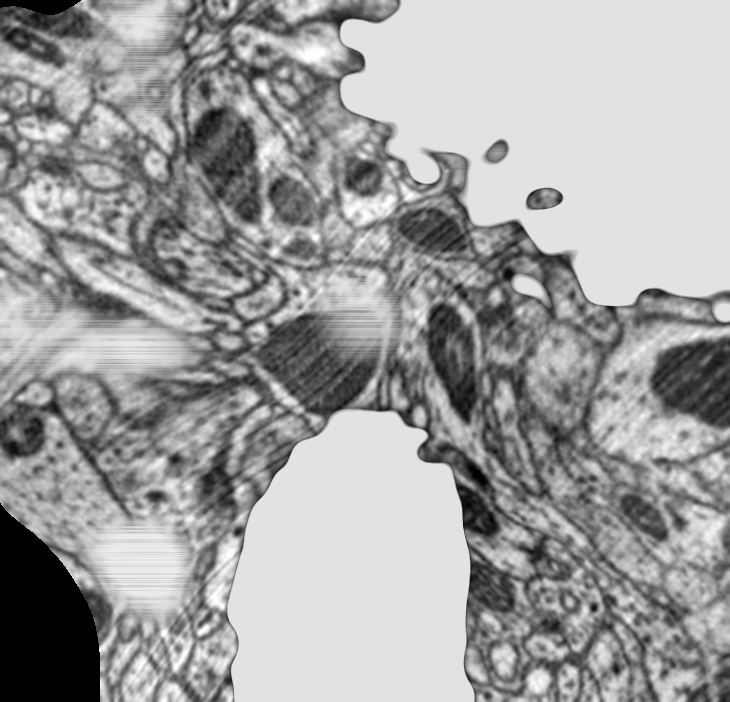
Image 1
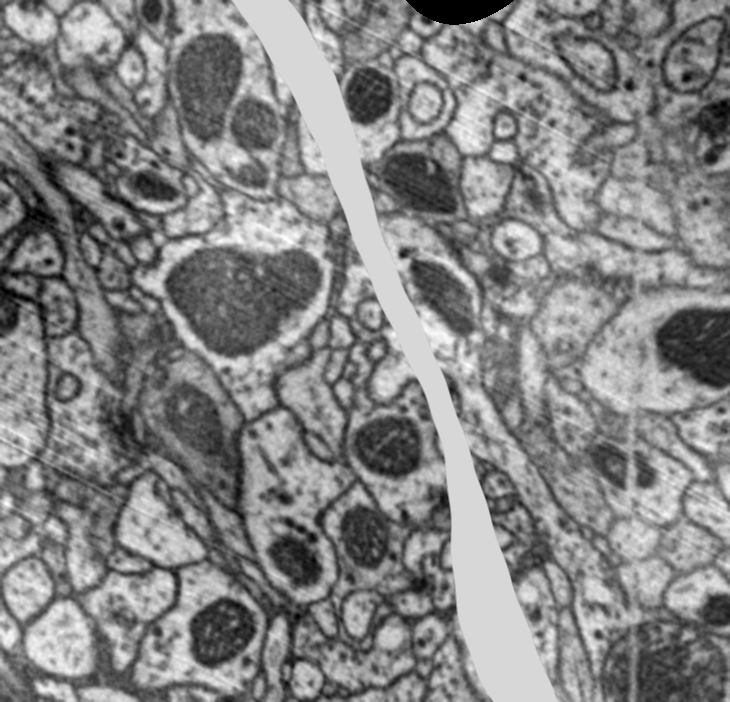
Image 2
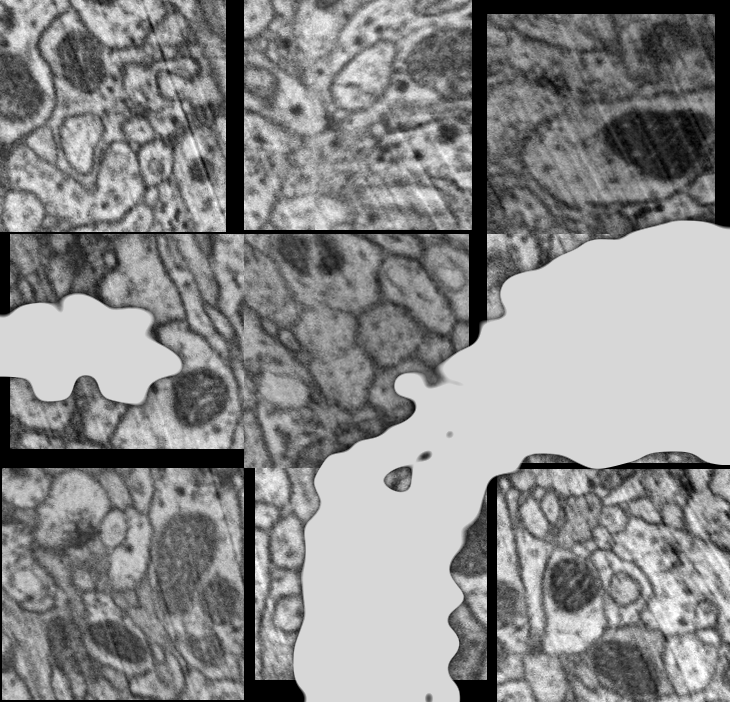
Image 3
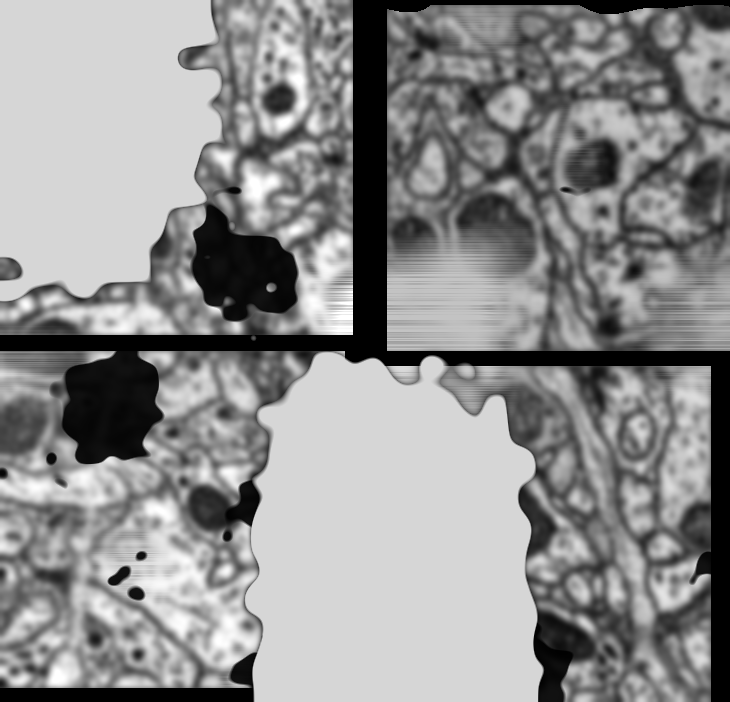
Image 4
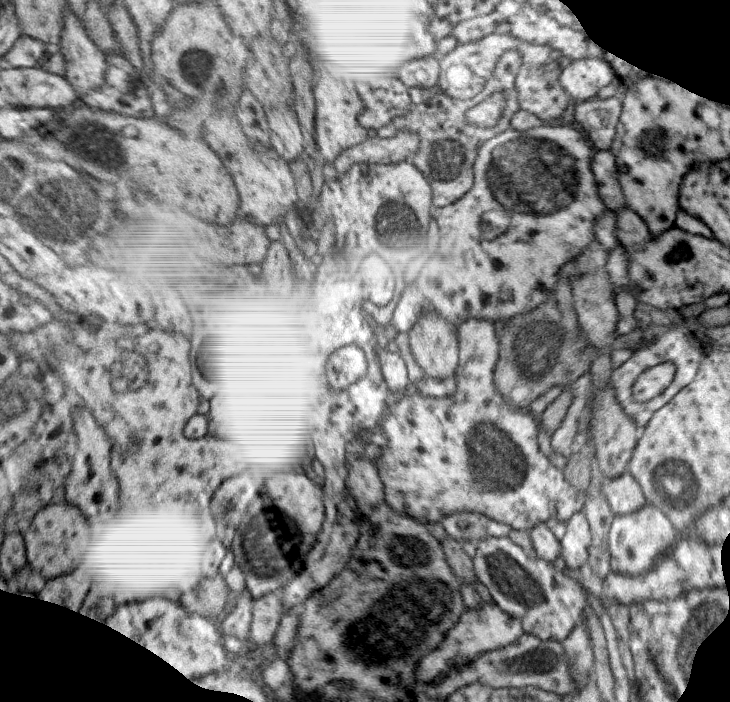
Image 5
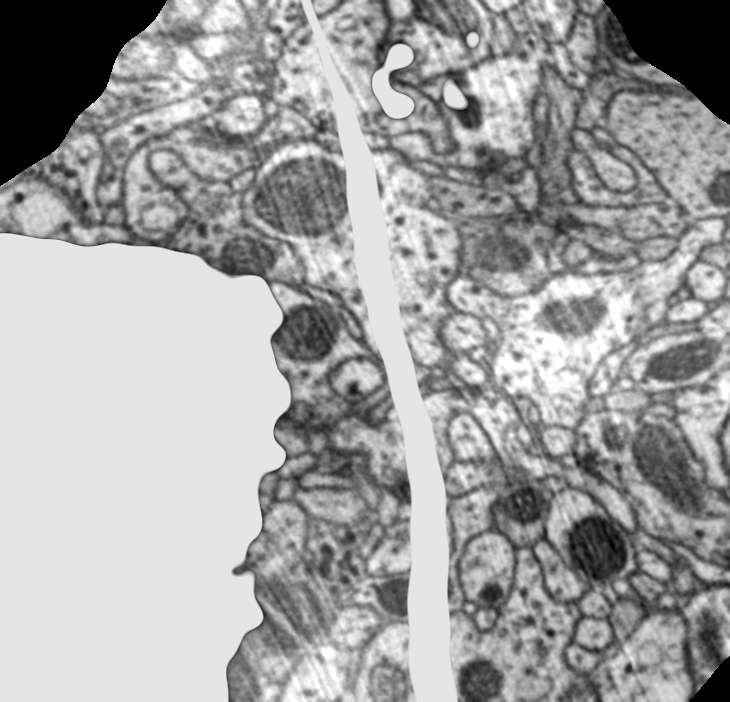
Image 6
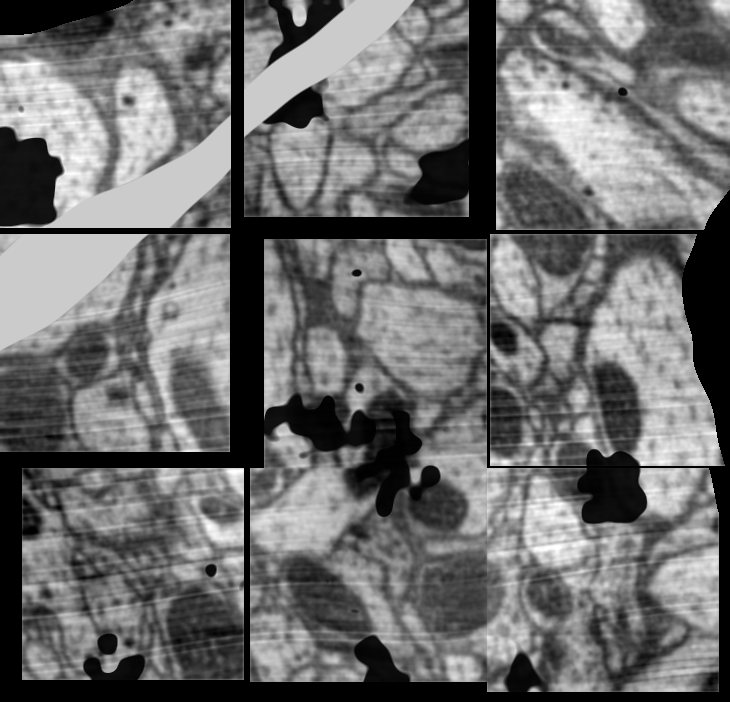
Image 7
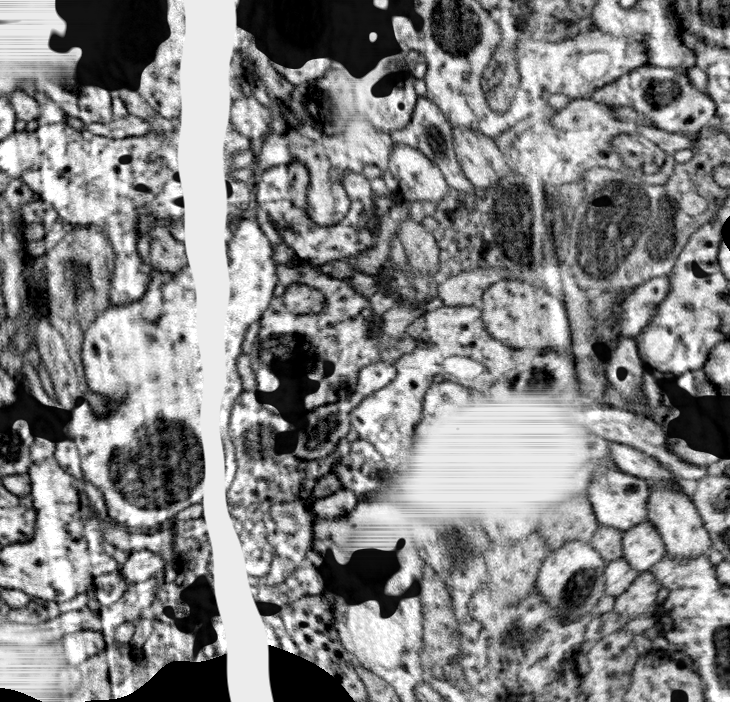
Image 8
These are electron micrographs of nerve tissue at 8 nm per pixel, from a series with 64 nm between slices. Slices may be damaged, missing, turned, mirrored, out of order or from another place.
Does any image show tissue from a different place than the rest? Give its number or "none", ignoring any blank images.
7

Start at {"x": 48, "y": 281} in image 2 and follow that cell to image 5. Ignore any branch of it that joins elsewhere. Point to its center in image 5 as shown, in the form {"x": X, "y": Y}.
{"x": 613, "y": 440}

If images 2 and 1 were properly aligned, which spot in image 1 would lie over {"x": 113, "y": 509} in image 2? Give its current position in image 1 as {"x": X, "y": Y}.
{"x": 196, "y": 573}

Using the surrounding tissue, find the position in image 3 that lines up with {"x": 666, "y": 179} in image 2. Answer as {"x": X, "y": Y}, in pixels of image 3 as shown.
{"x": 339, "y": 196}

